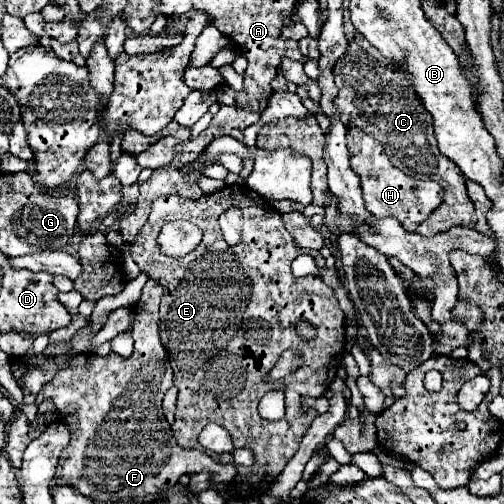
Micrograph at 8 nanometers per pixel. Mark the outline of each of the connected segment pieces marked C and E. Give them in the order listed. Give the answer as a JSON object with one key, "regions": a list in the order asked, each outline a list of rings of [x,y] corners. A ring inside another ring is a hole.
{"regions":[[[[354,42],[348,44],[346,54],[334,64],[334,82],[338,86],[338,112],[342,118],[342,124],[346,128],[358,126],[366,134],[374,136],[382,146],[390,162],[402,170],[404,174],[418,178],[418,180],[434,180],[444,188],[444,200],[442,204],[420,224],[416,230],[422,236],[432,236],[432,234],[442,234],[450,230],[452,226],[466,226],[474,228],[476,226],[476,214],[474,214],[474,204],[468,202],[466,194],[466,180],[460,172],[460,168],[448,160],[446,156],[440,154],[436,136],[432,130],[432,118],[414,94],[414,88],[410,84],[410,74],[406,74],[402,68],[394,66],[392,70],[386,66],[380,66],[374,58],[366,56],[362,48]],[[354,98],[366,100],[370,106],[376,110],[376,122],[366,122],[362,116],[356,114]]],[[[234,184],[234,186],[224,186],[222,190],[202,196],[200,200],[186,200],[180,196],[162,196],[152,204],[152,212],[150,218],[146,222],[146,226],[142,228],[140,236],[136,236],[136,240],[132,242],[132,254],[134,260],[138,264],[138,268],[142,272],[148,274],[148,278],[156,280],[158,284],[162,284],[164,294],[162,294],[162,304],[160,304],[160,340],[162,346],[166,348],[168,356],[170,356],[170,364],[174,370],[174,386],[178,388],[178,404],[176,404],[176,422],[172,424],[172,432],[176,442],[182,448],[196,448],[196,450],[204,450],[198,442],[198,434],[202,432],[202,428],[208,422],[216,422],[222,428],[226,428],[232,436],[232,442],[238,442],[238,448],[250,448],[256,452],[256,460],[258,458],[272,458],[272,452],[266,452],[270,448],[270,444],[276,444],[276,448],[282,452],[278,456],[288,460],[294,456],[294,452],[298,450],[298,444],[302,440],[302,436],[306,434],[306,430],[310,428],[312,420],[318,416],[316,410],[308,410],[306,414],[300,414],[300,402],[302,396],[312,396],[312,398],[320,398],[328,386],[330,380],[336,378],[336,370],[342,362],[342,354],[344,354],[344,342],[346,342],[346,316],[338,306],[338,300],[334,296],[334,290],[330,286],[326,286],[322,282],[320,276],[308,274],[304,278],[296,278],[290,270],[290,264],[296,256],[300,254],[310,254],[316,260],[316,266],[322,268],[324,266],[324,258],[318,250],[306,250],[300,248],[294,238],[290,236],[290,232],[284,228],[282,224],[282,216],[274,210],[264,210],[270,208],[272,204],[262,200],[262,196],[258,196],[256,192],[250,192],[250,188],[246,188],[246,184]],[[228,206],[240,206],[244,216],[246,216],[246,226],[242,232],[242,242],[236,246],[228,246],[228,242],[222,236],[222,230],[218,226],[218,216],[228,210]],[[170,220],[188,220],[198,224],[204,230],[204,240],[202,244],[190,252],[184,258],[168,258],[164,254],[160,254],[156,238],[160,228],[170,222]],[[298,320],[308,320],[312,326],[322,330],[318,332],[316,340],[304,342],[298,338],[296,334],[296,322]],[[284,350],[298,350],[298,352],[306,352],[304,354],[304,368],[298,370],[298,374],[306,374],[306,376],[292,376],[292,384],[282,384],[282,382],[272,382],[268,378],[268,372],[272,370],[272,366],[276,364],[278,356]],[[286,388],[286,416],[278,422],[268,422],[264,418],[260,418],[258,414],[258,402],[260,398],[268,392],[268,390],[280,390]],[[268,428],[276,428],[276,442],[270,442],[272,438],[268,438]]]]}

